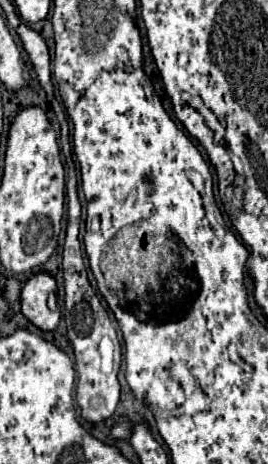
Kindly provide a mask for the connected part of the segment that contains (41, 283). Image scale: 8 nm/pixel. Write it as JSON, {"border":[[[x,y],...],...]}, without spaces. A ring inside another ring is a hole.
{"border":[[[37,273],[37,275],[33,275],[33,277],[25,283],[25,287],[23,287],[23,291],[21,291],[21,313],[23,313],[35,327],[39,327],[41,331],[53,331],[53,329],[57,327],[57,323],[59,323],[59,311],[49,311],[49,307],[47,307],[47,295],[49,295],[51,291],[57,291],[57,285],[55,285],[55,279],[53,279],[49,273]]]}

